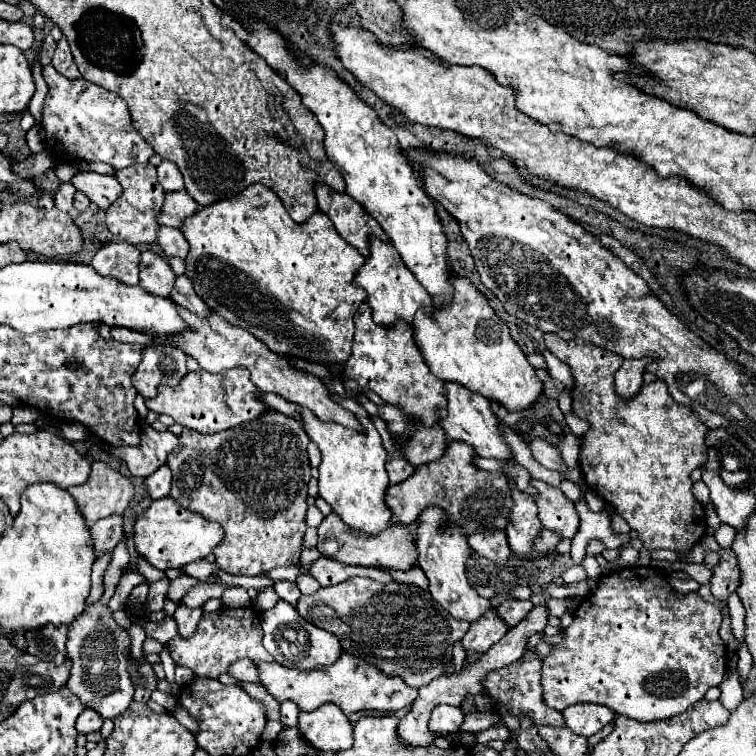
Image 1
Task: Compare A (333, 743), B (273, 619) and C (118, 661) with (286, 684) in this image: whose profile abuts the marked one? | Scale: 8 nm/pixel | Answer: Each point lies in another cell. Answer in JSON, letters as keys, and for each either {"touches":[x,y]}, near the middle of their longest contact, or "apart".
{"A":{"touches":[322,705]},"B":{"touches":[306,669]},"C":"apart"}

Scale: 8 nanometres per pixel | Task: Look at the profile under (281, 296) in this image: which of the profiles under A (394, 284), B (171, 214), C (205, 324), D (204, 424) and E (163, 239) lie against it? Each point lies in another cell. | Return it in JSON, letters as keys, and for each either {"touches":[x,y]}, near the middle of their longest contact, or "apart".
{"A":{"touches":[358,285]},"B":{"touches":[188,217]},"C":{"touches":[248,332]},"D":"apart","E":{"touches":[186,242]}}

